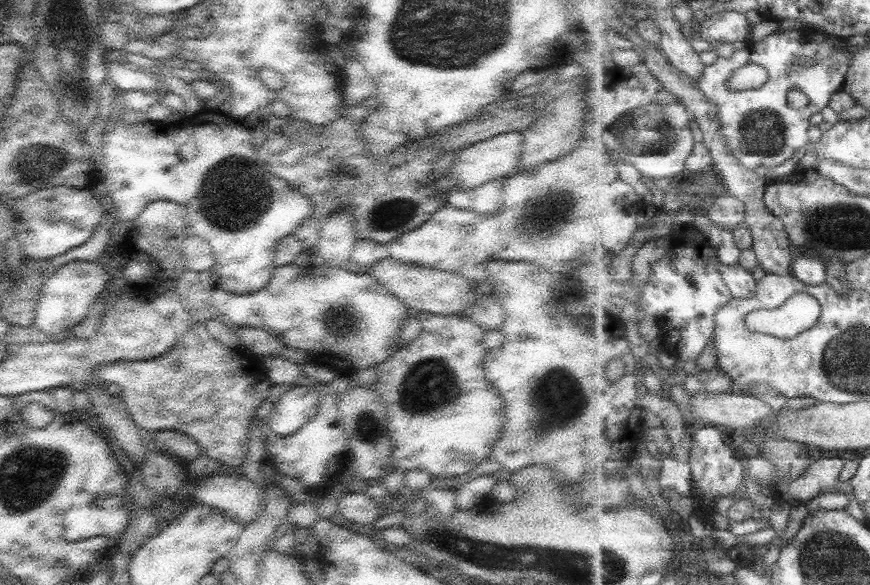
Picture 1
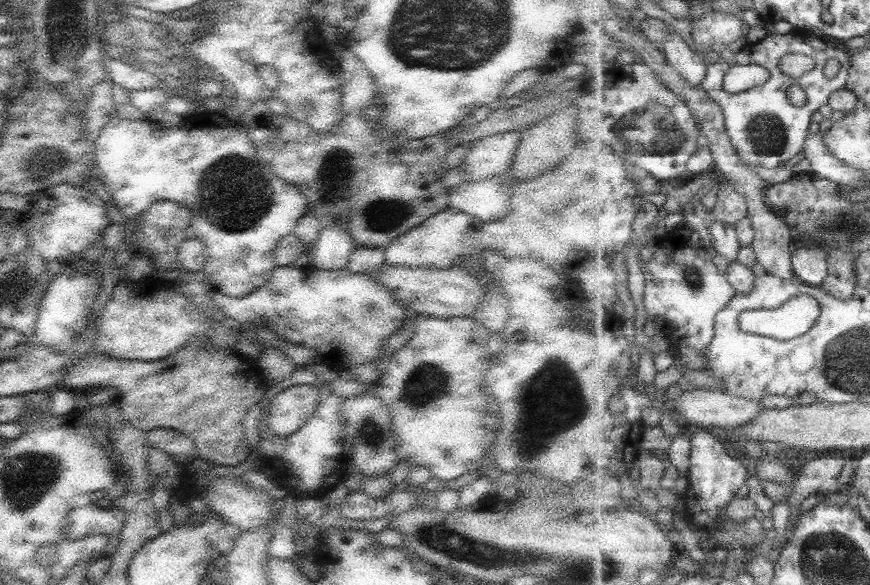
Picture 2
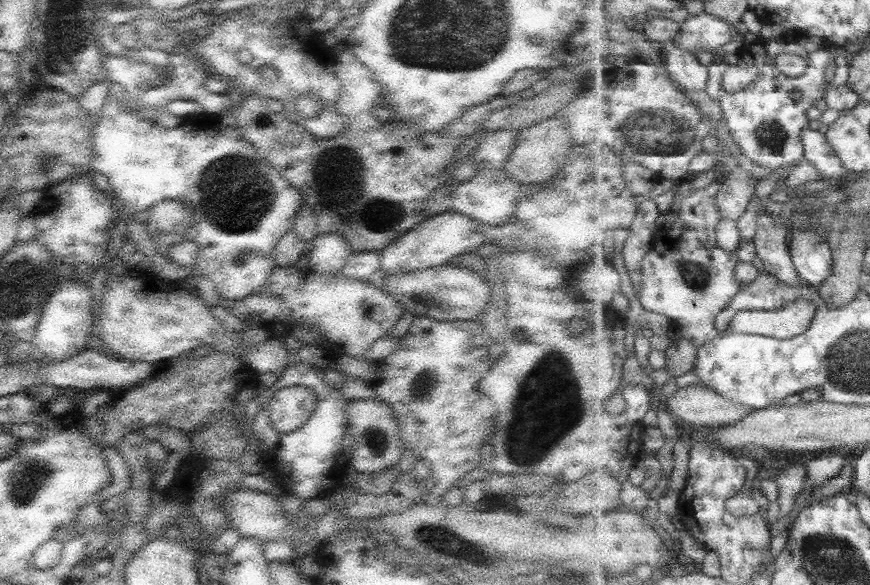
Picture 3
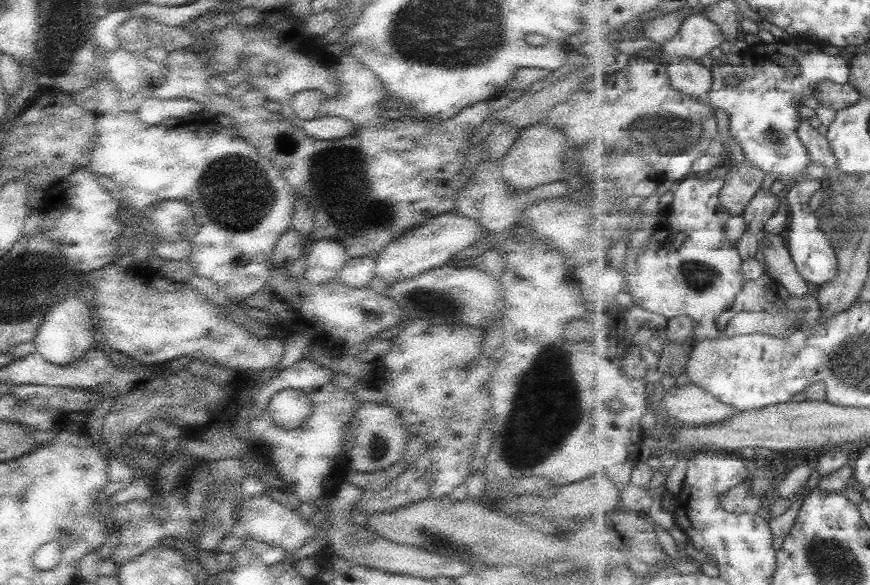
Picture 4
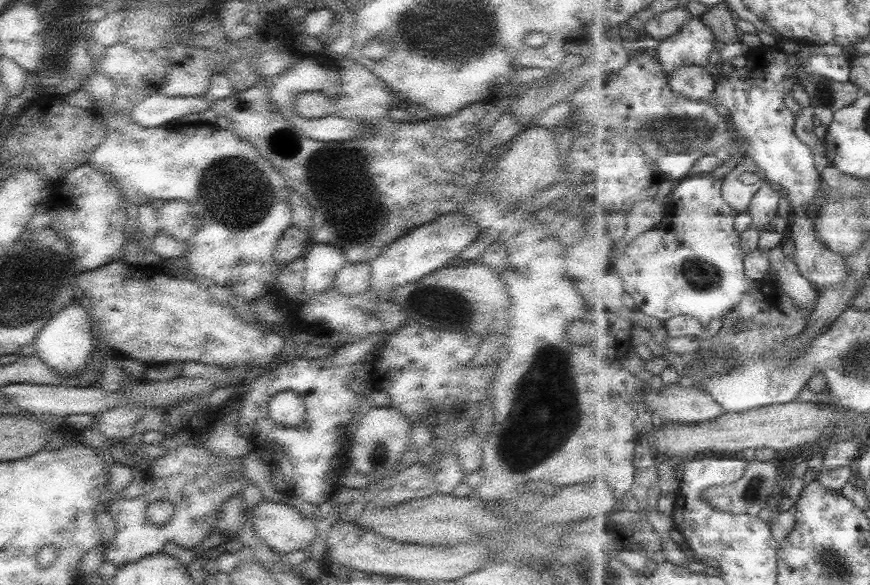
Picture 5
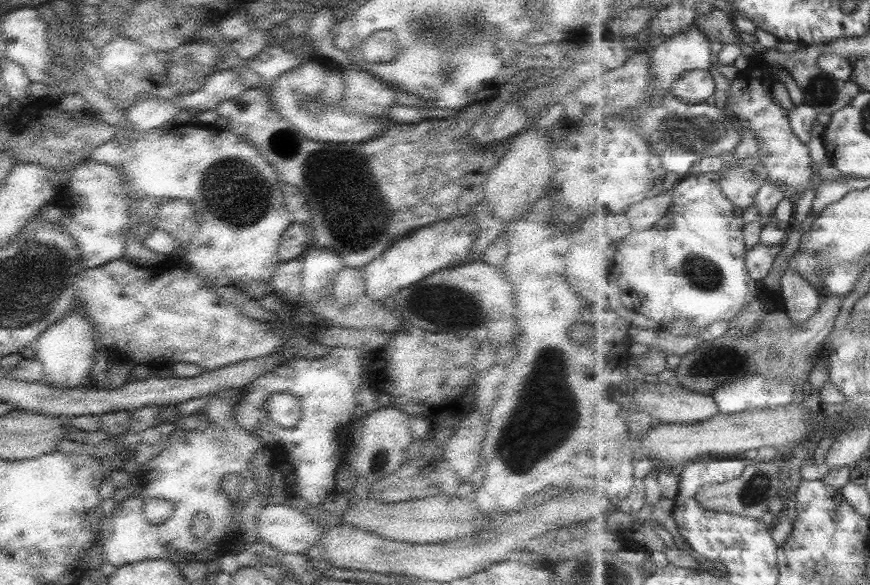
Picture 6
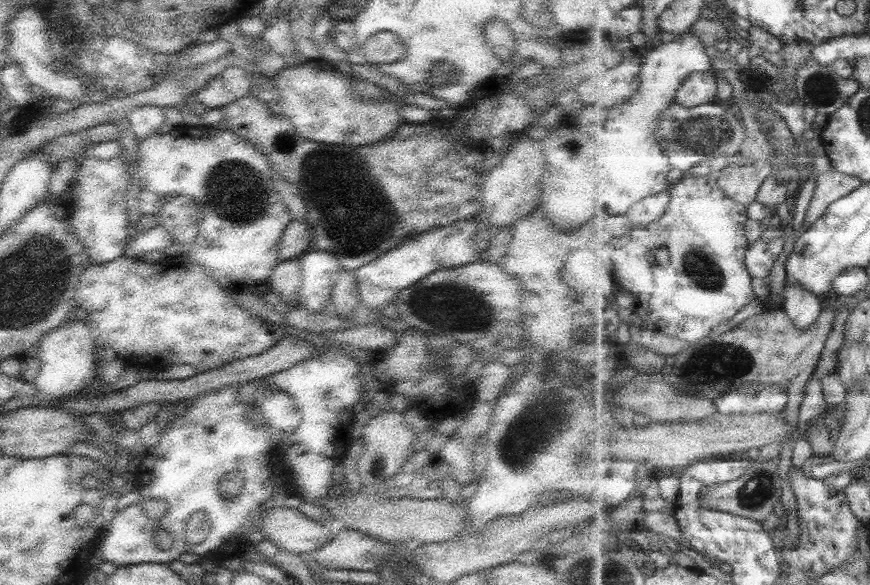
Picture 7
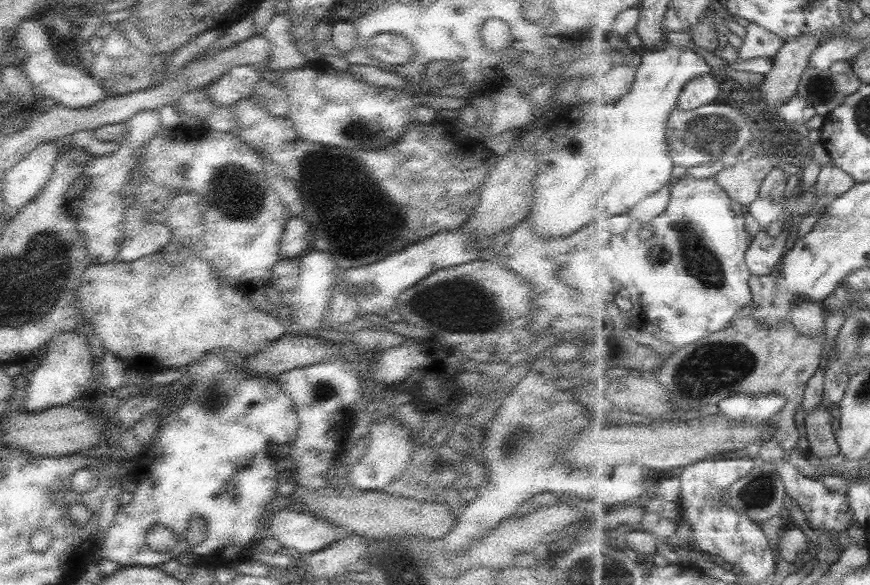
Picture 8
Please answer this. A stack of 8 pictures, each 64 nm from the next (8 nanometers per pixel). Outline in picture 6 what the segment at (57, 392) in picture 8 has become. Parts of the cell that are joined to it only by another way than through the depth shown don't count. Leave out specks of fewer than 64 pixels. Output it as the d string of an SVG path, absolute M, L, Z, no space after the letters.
M73 311L57 320L46 332L38 338L36 356L43 364L44 378L42 382L50 387L61 389L85 386L92 380L92 366L95 363L96 346L100 346L96 338L93 323L86 313Z

